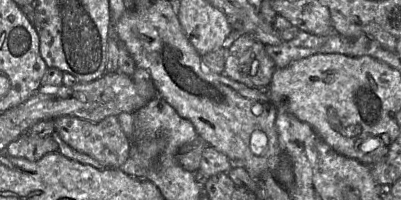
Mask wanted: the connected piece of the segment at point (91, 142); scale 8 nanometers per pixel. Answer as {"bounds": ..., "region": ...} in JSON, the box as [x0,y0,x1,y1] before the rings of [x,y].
{"bounds":[54,116,131,168],"region":[[[59,116],[54,121],[55,132],[72,149],[92,157],[105,168],[120,168],[131,154],[131,139],[126,136],[117,116],[91,122],[75,116]]]}

